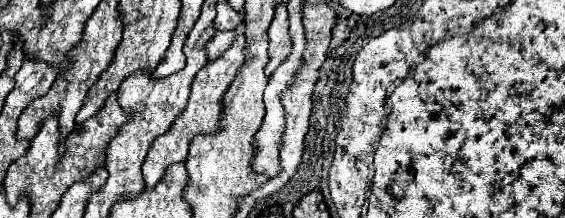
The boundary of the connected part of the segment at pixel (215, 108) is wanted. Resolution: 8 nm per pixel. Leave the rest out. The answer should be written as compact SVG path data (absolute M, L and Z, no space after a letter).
M240 24L236 28L236 40L234 44L224 52L224 56L220 56L216 62L206 64L194 78L192 82L192 90L190 90L190 98L188 98L188 106L186 110L176 118L176 122L170 126L170 130L162 136L158 136L152 144L152 148L148 150L148 156L142 164L144 170L144 182L146 182L146 190L152 190L166 174L168 166L184 162L188 156L188 148L194 136L198 134L212 134L216 130L220 130L220 118L224 116L222 112L222 98L224 98L224 90L228 90L228 86L232 84L232 78L236 78L236 70L242 66L244 62L244 24Z

